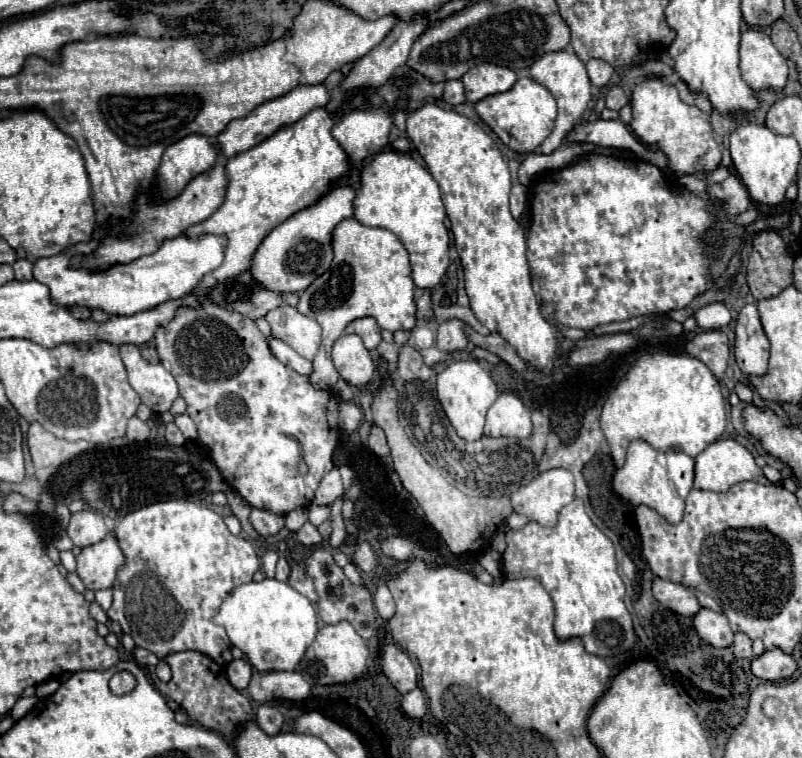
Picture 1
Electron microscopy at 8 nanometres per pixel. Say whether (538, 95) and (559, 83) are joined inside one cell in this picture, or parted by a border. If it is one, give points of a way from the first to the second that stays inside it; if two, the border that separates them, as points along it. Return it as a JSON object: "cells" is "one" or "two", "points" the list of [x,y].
{"cells":"two","points":[[527,73],[535,82],[539,82],[539,84],[550,89],[558,106],[558,114],[553,131],[541,144],[539,151]]}

